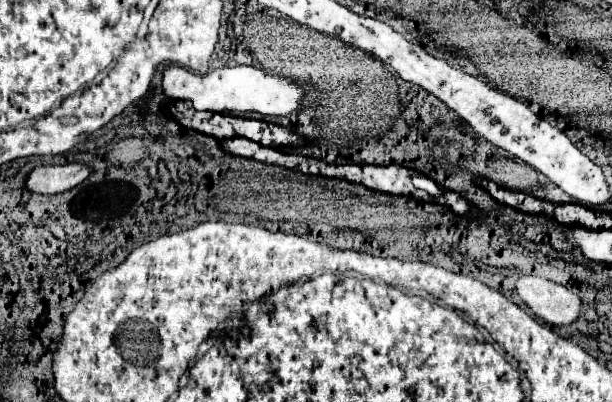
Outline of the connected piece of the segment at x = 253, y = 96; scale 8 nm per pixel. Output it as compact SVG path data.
M170 65L162 73L162 89L168 99L182 99L190 101L194 109L198 111L236 111L236 113L248 113L256 111L262 115L290 115L302 107L304 89L280 75L266 75L264 71L256 67L218 67L204 75L192 73L184 67Z

